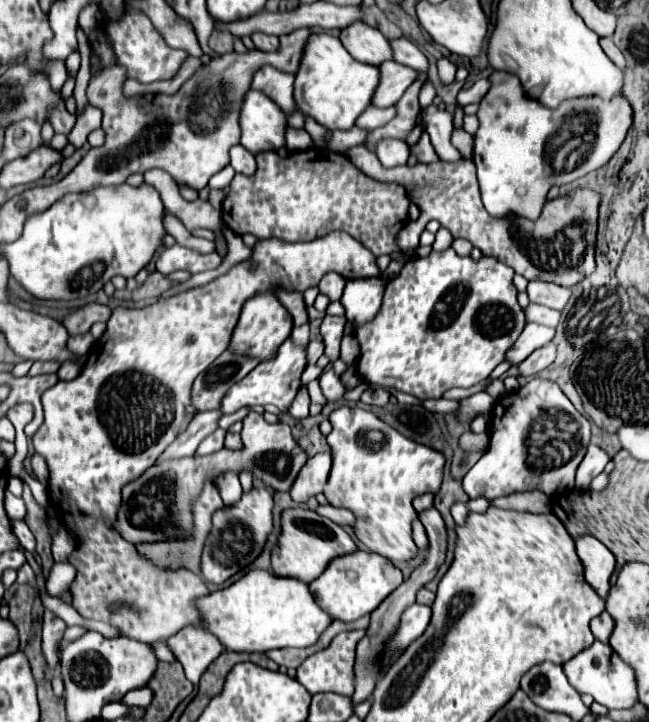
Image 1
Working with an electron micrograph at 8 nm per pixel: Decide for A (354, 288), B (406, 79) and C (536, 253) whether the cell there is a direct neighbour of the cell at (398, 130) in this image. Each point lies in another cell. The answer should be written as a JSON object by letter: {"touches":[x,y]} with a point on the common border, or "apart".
{"A":"apart","B":{"touches":[405,92]},"C":{"touches":[368,148]}}

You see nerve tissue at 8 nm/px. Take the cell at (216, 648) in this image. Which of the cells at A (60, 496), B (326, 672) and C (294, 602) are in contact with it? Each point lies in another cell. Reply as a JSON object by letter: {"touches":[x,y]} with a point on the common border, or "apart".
{"A":{"touches":[183,628]},"B":"apart","C":{"touches":[215,635]}}

